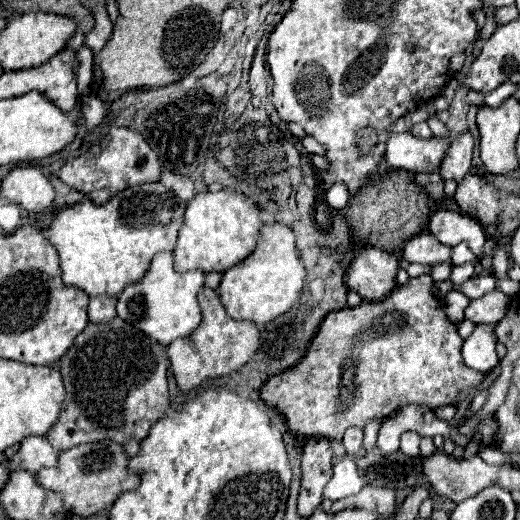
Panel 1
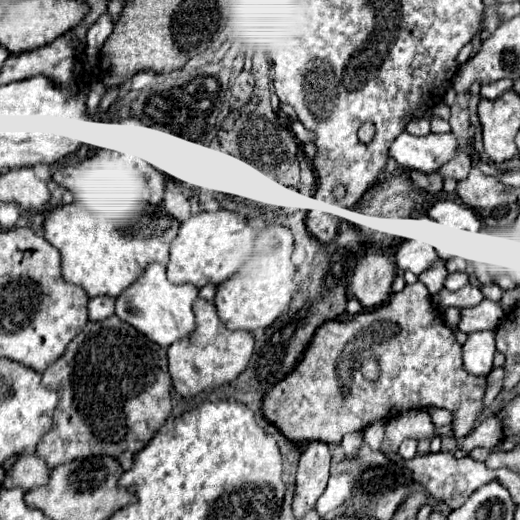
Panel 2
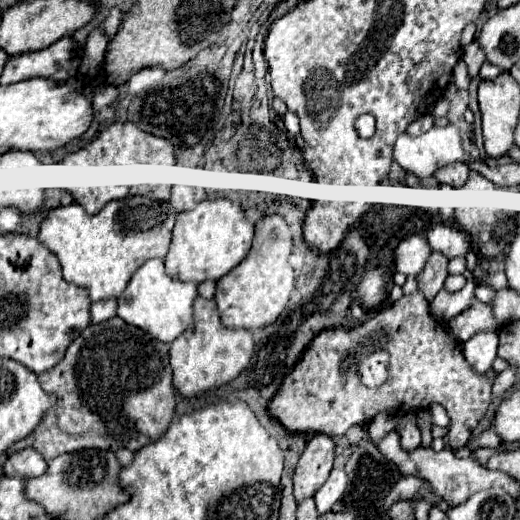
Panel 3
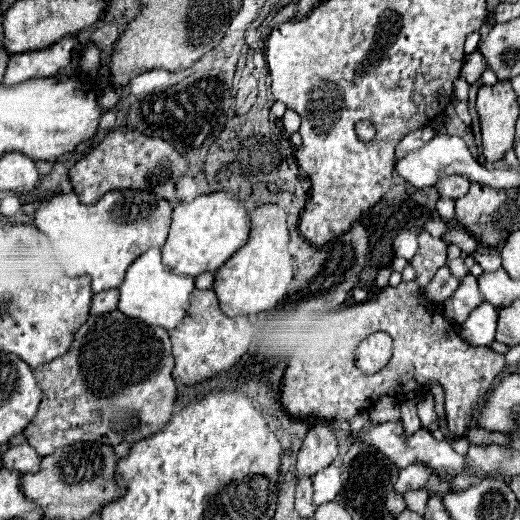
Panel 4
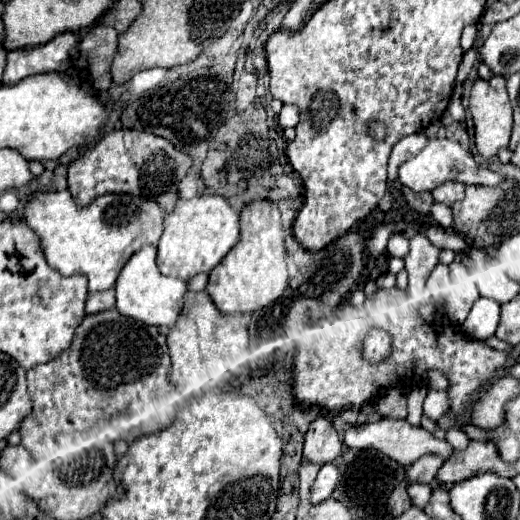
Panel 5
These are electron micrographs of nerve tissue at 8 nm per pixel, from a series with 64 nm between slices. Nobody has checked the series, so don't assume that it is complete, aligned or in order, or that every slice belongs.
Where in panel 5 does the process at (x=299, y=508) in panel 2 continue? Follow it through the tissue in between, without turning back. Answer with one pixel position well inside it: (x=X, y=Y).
(x=323, y=445)

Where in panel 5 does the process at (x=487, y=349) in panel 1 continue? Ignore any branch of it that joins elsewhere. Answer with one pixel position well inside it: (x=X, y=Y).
(x=485, y=316)

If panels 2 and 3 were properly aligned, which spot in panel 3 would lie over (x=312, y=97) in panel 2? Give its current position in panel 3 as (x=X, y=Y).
(x=310, y=100)

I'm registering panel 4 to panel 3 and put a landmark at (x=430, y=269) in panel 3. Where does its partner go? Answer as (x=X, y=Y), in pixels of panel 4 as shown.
(x=430, y=255)

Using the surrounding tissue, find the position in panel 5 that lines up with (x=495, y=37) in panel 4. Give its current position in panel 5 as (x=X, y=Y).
(x=491, y=39)

